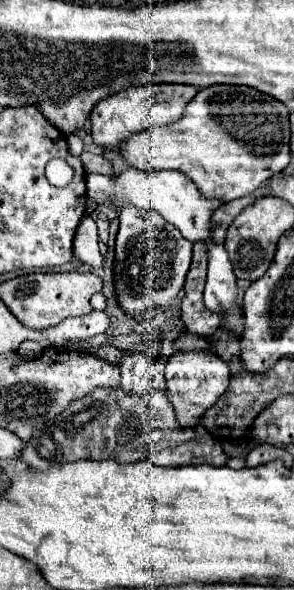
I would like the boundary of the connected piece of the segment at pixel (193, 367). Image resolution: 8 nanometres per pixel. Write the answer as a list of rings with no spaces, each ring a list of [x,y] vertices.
[[[174,354],[166,364],[166,392],[170,404],[176,412],[176,420],[180,428],[196,428],[204,412],[218,402],[218,398],[226,392],[230,380],[228,364],[216,354],[202,356],[186,356]]]

